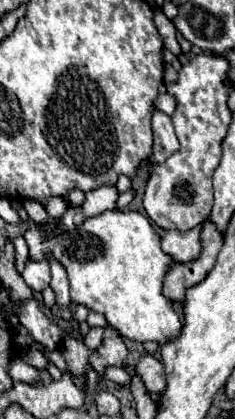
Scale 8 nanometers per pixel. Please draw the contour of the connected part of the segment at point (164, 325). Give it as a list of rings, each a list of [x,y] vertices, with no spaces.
[[[108,210],[96,218],[84,220],[80,228],[72,232],[62,230],[58,222],[50,222],[46,224],[46,228],[34,224],[24,232],[24,240],[30,248],[30,260],[42,262],[52,254],[52,258],[66,268],[72,302],[86,306],[90,312],[104,314],[108,326],[112,326],[120,336],[136,342],[154,340],[158,344],[164,344],[172,340],[176,334],[180,334],[182,318],[178,312],[172,310],[172,302],[162,296],[162,280],[172,258],[160,250],[160,236],[154,232],[146,216],[138,212]]]

